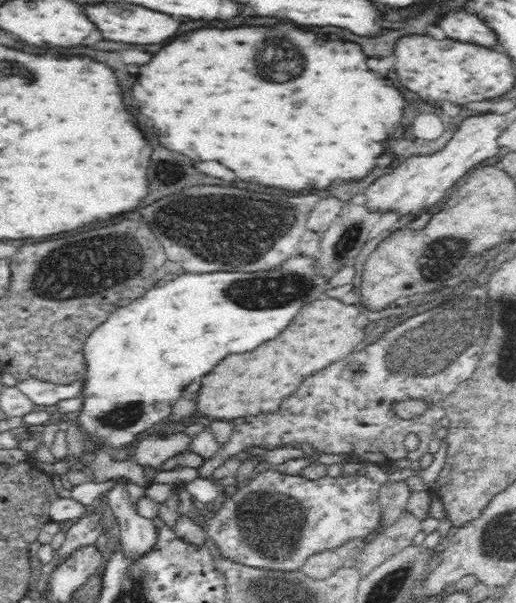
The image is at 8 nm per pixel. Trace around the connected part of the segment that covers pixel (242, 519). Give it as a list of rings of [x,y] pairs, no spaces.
[[[268,469],[254,475],[253,478],[249,480],[248,484],[240,491],[237,491],[236,494],[232,495],[231,498],[223,498],[222,507],[219,511],[216,511],[214,517],[209,521],[207,535],[210,535],[225,558],[230,558],[236,563],[260,569],[295,570],[302,566],[304,560],[308,559],[308,556],[314,555],[320,550],[335,548],[353,539],[372,539],[374,533],[378,533],[380,529],[384,529],[386,525],[382,523],[382,507],[380,506],[379,489],[380,485],[378,483],[375,483],[367,476],[360,476],[358,474],[354,474],[353,476],[342,475],[338,478],[326,475],[316,481],[306,481],[295,475],[288,475]]]

